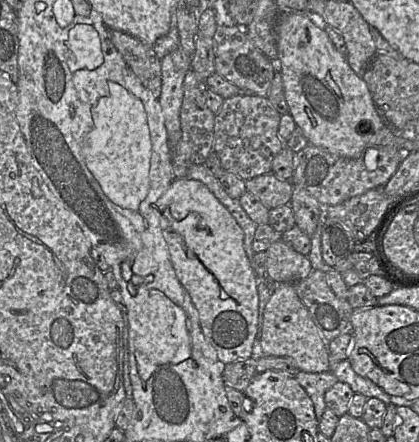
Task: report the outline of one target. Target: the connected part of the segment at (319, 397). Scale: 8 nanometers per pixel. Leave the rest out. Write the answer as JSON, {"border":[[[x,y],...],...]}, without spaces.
{"border":[[[300,371],[296,374],[295,379],[312,400],[315,416],[319,422],[326,410],[325,394],[338,382],[337,377],[331,371],[322,373],[306,373]]]}

